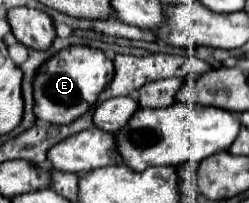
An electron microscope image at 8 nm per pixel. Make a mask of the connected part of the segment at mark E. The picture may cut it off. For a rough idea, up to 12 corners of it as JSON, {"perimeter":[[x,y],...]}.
{"perimeter":[[71,45],[35,73],[35,115],[67,125],[113,77],[113,61]]}

